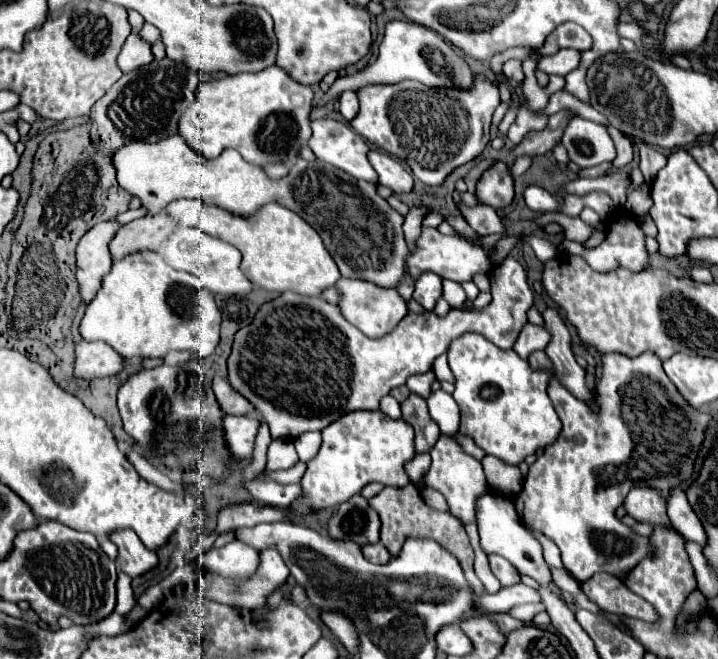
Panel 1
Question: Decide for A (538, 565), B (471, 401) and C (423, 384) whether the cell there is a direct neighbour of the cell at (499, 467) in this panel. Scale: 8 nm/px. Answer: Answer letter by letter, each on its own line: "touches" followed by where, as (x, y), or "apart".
A: touches (501, 493)
B: touches (502, 460)
C: apart

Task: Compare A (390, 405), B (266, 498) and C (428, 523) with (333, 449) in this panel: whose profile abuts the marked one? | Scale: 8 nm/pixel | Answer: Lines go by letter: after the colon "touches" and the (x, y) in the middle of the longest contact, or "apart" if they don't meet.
A: touches (388, 415)
B: touches (296, 498)
C: touches (396, 488)

